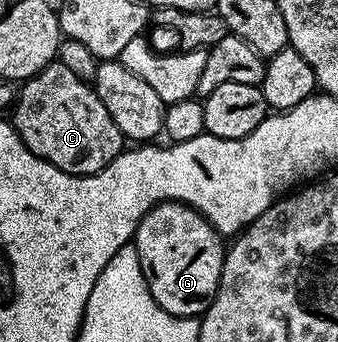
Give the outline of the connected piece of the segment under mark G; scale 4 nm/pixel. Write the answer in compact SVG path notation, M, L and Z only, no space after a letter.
M163 201L139 223L135 234L135 252L139 255L143 275L149 284L151 295L173 317L195 317L200 318L205 309L212 303L217 294L219 279L225 262L225 251L227 248L222 234L214 229L210 221L202 213L192 209L190 205L183 205L180 201Z

